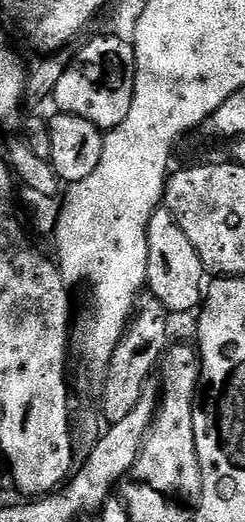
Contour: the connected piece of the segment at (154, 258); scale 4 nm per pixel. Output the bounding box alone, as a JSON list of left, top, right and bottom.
[146,210,206,313]

